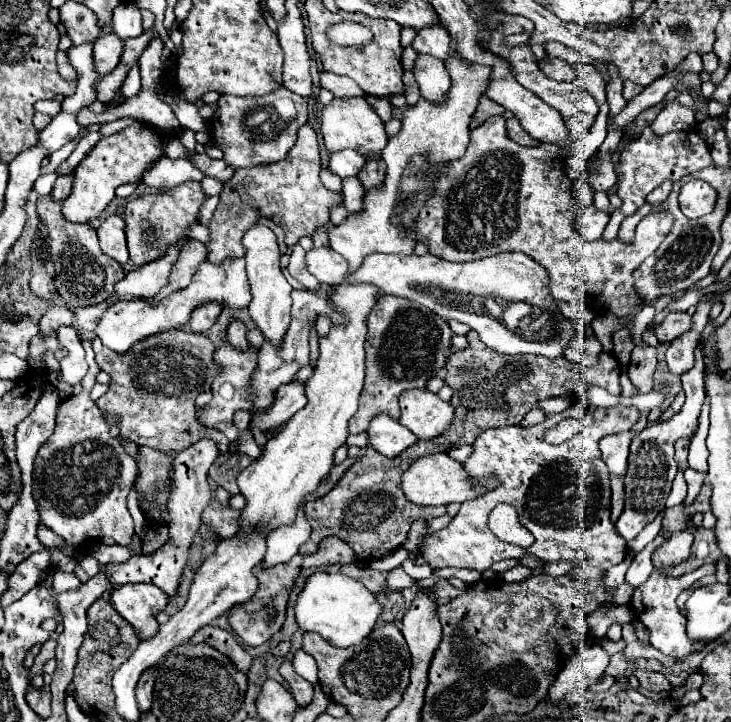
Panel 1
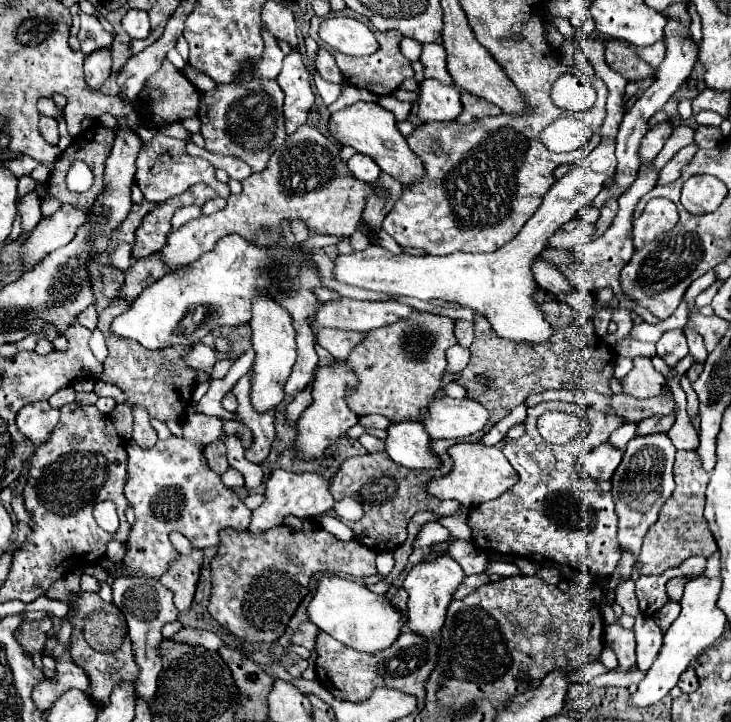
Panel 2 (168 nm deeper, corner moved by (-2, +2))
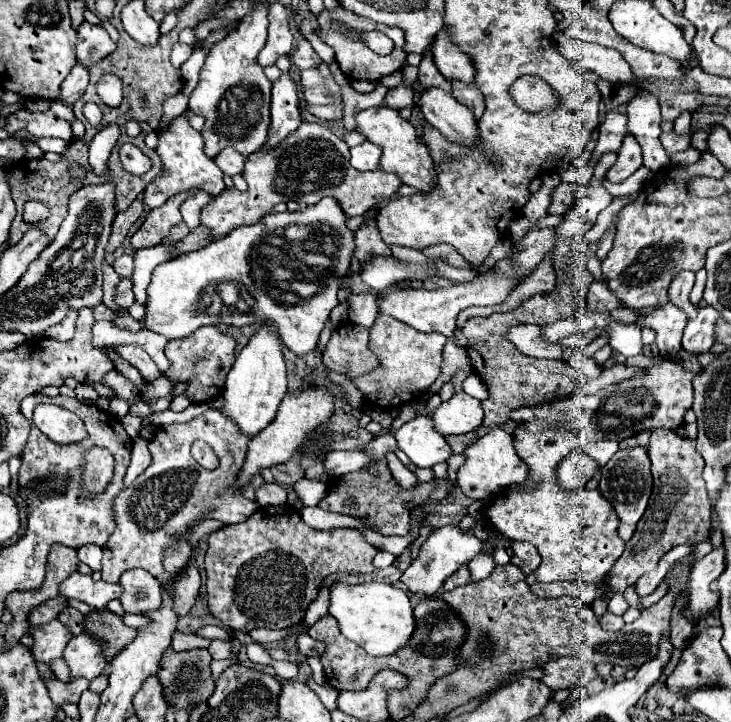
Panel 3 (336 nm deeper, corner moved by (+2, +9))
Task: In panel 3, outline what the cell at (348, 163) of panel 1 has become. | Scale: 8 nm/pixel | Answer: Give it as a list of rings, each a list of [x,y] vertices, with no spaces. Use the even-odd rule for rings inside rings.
[[[368,141],[352,147],[350,153],[352,153],[350,165],[356,167],[358,171],[374,171],[378,167],[378,159],[382,155],[380,147],[376,147],[374,143],[368,143]]]

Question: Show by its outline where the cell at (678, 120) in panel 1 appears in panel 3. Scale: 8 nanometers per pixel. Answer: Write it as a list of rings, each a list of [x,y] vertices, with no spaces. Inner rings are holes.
[[[628,133],[624,137],[624,143],[622,143],[620,151],[618,151],[618,161],[608,171],[608,179],[612,183],[624,181],[626,177],[630,177],[642,165],[642,161],[644,161],[642,159],[642,147],[638,145],[636,137]]]

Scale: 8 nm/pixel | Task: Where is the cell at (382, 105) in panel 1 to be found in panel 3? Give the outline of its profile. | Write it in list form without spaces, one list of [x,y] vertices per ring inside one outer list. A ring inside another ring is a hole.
[[[406,65],[402,69],[402,75],[404,75],[404,81],[398,85],[398,87],[392,87],[384,99],[384,103],[396,111],[400,109],[406,109],[406,107],[412,107],[414,101],[414,87],[416,87],[416,75],[418,75],[418,67],[412,67],[412,65]]]

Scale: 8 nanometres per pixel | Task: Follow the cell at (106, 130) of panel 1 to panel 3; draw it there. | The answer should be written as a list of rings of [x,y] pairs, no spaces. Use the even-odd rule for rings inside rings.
[[[176,43],[176,45],[174,45],[174,49],[172,49],[172,55],[170,55],[172,65],[174,65],[174,67],[180,67],[180,65],[190,57],[190,55],[192,55],[192,47],[190,47],[190,45]]]

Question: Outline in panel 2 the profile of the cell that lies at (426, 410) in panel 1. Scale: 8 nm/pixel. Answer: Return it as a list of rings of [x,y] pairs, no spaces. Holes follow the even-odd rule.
[[[434,398],[428,406],[426,432],[432,438],[466,438],[480,432],[488,422],[488,410],[470,398]]]

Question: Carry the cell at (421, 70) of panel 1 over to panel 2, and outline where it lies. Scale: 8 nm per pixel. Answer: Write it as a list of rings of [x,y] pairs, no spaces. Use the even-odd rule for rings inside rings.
[[[424,80],[420,90],[418,118],[422,122],[454,122],[462,112],[460,90],[436,80]]]

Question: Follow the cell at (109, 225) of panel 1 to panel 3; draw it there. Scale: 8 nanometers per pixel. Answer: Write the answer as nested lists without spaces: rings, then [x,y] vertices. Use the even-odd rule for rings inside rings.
[[[120,255],[114,263],[114,269],[120,277],[132,277],[132,271],[134,271],[134,257],[132,255]]]

